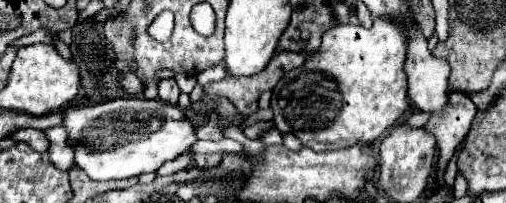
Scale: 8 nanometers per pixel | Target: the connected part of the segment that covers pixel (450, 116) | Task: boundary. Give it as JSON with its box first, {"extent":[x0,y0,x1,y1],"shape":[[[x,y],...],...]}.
{"extent":[423,92,477,186],"shape":[[[451,92],[451,100],[447,104],[449,108],[445,114],[429,120],[423,128],[435,136],[439,146],[439,162],[437,168],[441,174],[437,174],[437,184],[443,186],[443,170],[447,168],[449,158],[453,156],[455,148],[463,142],[463,138],[469,132],[469,126],[477,114],[477,106],[471,102],[471,98],[463,92]]]}

